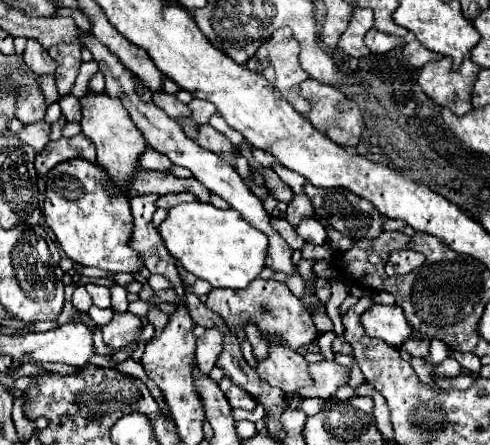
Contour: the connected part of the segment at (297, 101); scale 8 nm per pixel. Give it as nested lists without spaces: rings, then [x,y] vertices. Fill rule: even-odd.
[[[282,27],[280,31],[274,31],[268,41],[256,51],[256,55],[246,63],[246,67],[250,71],[258,71],[262,73],[278,91],[284,99],[288,99],[288,103],[292,103],[292,107],[300,113],[306,115],[310,111],[310,103],[300,95],[300,83],[308,79],[308,73],[302,69],[300,61],[298,61],[298,53],[300,53],[300,45],[298,41],[292,37],[292,31],[288,31],[288,27]],[[262,65],[266,69],[262,69]]]

